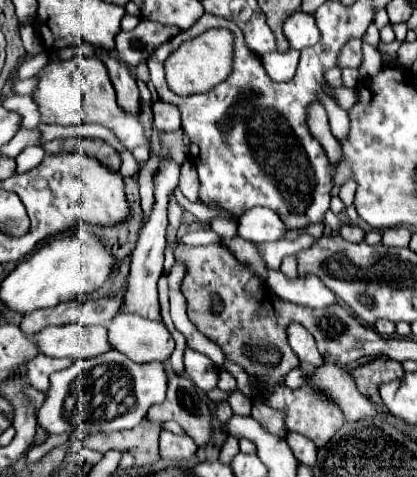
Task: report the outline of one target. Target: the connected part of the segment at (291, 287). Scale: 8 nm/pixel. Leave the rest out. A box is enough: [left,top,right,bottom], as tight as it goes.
[267,270,339,308]

